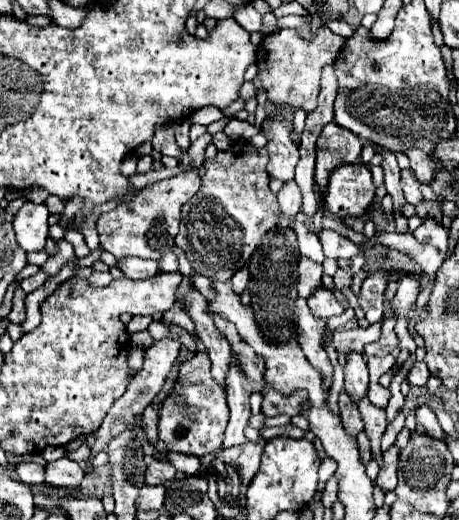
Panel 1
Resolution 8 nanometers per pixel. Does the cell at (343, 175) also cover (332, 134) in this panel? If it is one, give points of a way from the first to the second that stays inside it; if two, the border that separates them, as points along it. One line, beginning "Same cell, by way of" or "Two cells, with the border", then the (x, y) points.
Two cells, with the border (322, 196), (326, 195), (331, 171), (334, 171), (338, 166), (360, 162)

